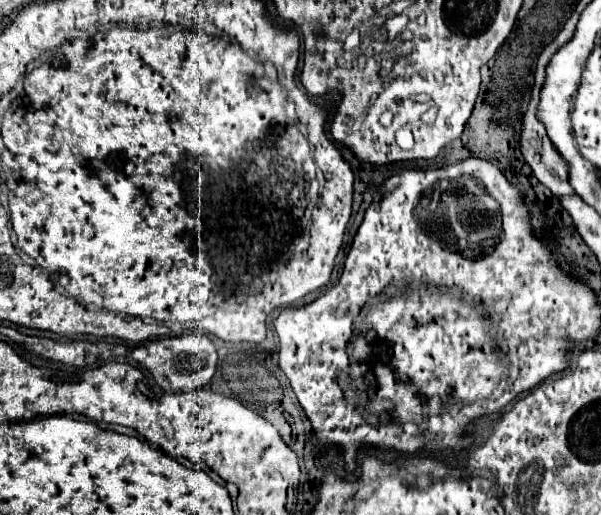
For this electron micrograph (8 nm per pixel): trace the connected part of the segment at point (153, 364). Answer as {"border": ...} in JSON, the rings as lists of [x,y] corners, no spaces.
{"border":[[[183,335],[183,337],[167,337],[167,339],[157,339],[149,343],[141,343],[131,347],[129,355],[145,365],[151,375],[155,377],[157,385],[165,391],[195,391],[207,385],[215,373],[217,367],[217,351],[213,341],[207,335]]]}

